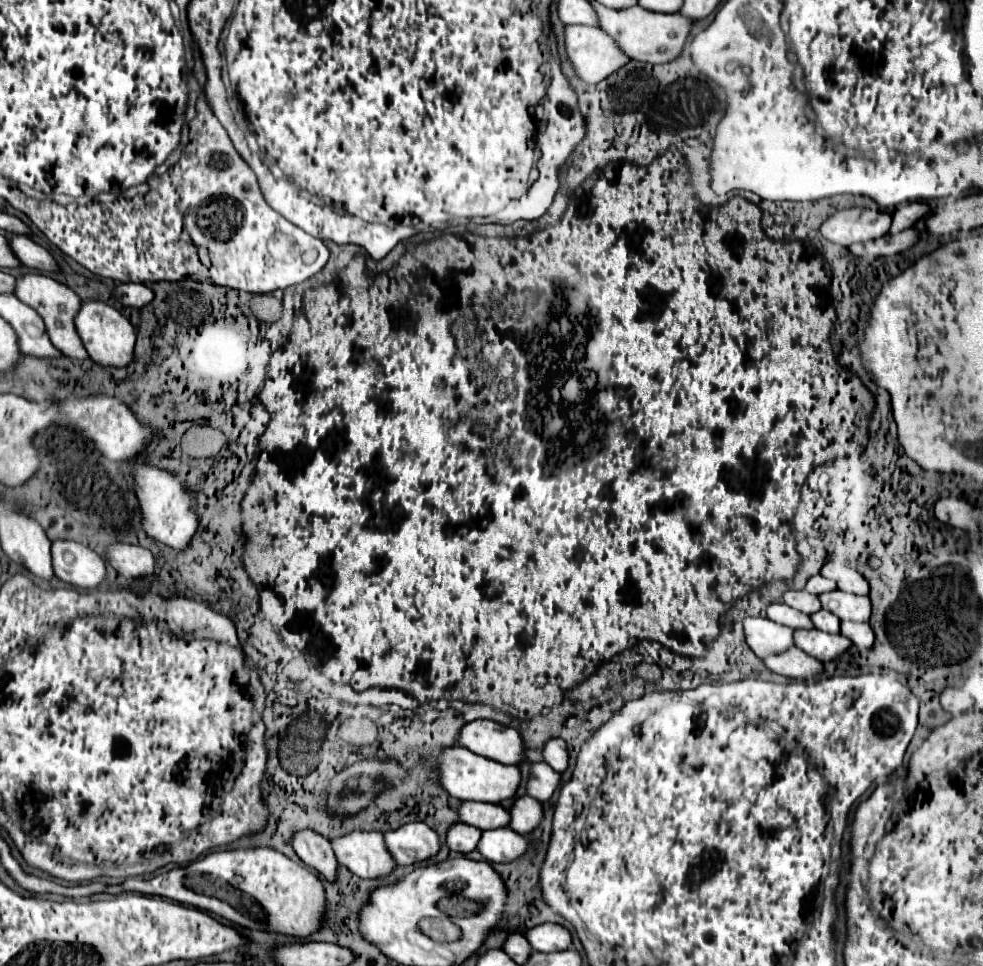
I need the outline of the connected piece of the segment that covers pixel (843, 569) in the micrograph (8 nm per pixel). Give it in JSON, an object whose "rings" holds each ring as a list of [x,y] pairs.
{"rings":[[[825,564],[821,568],[821,574],[827,576],[827,578],[833,578],[837,582],[837,586],[841,590],[847,590],[847,592],[855,592],[855,594],[869,594],[869,584],[867,580],[853,568],[847,568],[847,566],[839,566],[839,564]]]}

